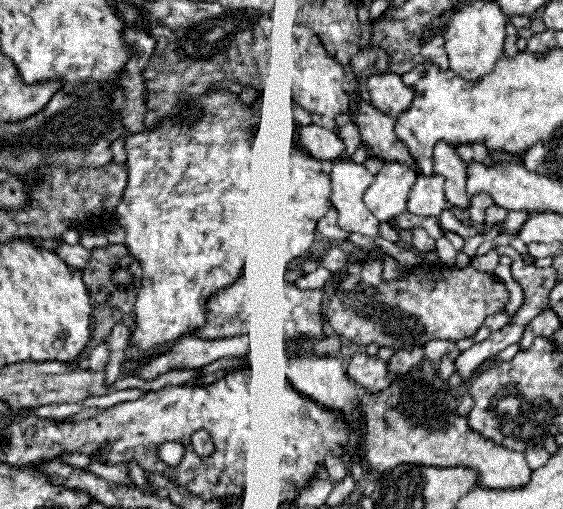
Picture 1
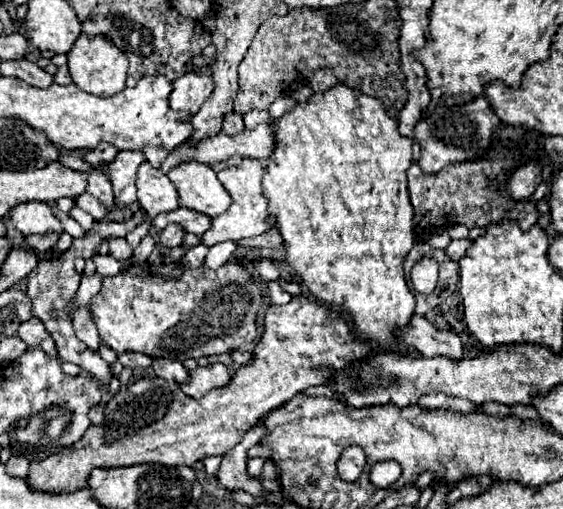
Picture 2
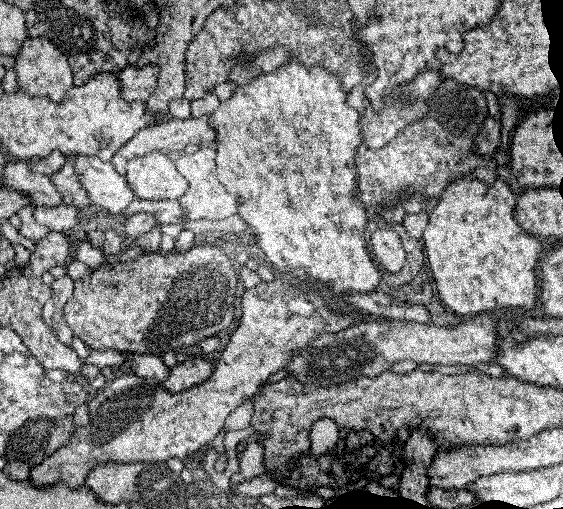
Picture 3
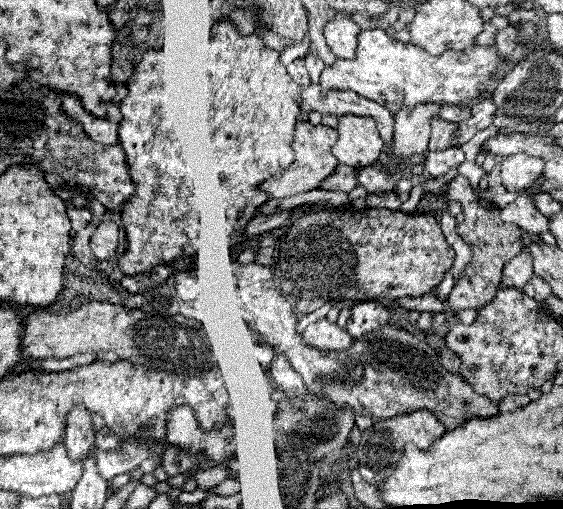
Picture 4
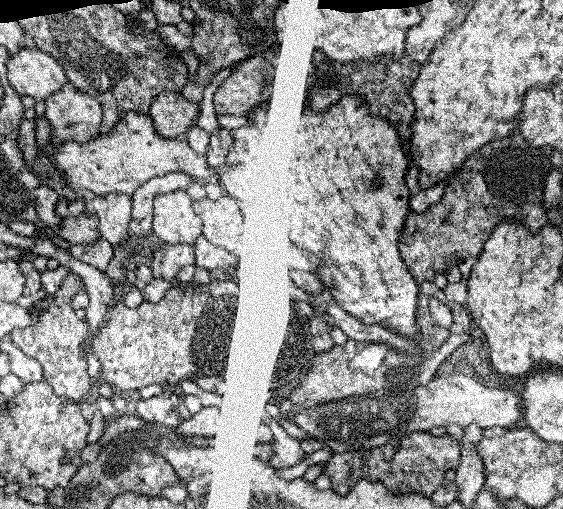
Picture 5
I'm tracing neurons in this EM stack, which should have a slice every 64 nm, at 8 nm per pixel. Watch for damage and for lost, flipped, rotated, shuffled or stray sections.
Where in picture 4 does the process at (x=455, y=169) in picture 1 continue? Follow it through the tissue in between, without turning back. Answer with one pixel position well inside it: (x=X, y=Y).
(x=442, y=138)

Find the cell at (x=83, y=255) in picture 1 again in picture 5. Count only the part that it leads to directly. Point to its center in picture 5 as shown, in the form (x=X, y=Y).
(x=457, y=293)

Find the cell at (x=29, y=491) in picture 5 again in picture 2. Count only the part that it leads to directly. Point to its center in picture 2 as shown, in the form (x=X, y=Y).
(x=17, y=467)

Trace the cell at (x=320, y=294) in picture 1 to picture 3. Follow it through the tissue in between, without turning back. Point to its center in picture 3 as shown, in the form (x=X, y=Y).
(x=132, y=420)

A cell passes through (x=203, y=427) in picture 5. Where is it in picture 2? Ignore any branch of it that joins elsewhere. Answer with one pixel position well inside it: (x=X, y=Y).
(x=203, y=380)

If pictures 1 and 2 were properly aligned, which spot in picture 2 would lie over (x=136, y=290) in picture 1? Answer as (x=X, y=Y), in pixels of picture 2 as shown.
(x=414, y=289)

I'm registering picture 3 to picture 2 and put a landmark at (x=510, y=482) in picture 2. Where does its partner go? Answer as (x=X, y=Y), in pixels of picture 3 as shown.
(x=490, y=438)

